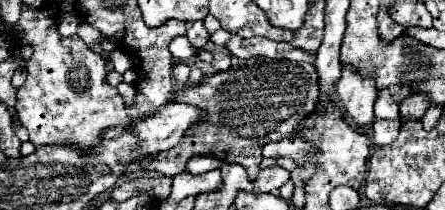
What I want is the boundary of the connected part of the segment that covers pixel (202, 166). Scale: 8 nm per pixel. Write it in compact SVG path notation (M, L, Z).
M194 156L194 158L190 158L190 162L186 162L186 172L190 172L190 174L202 174L202 172L210 172L210 170L214 170L218 166L222 166L222 162L218 158Z

